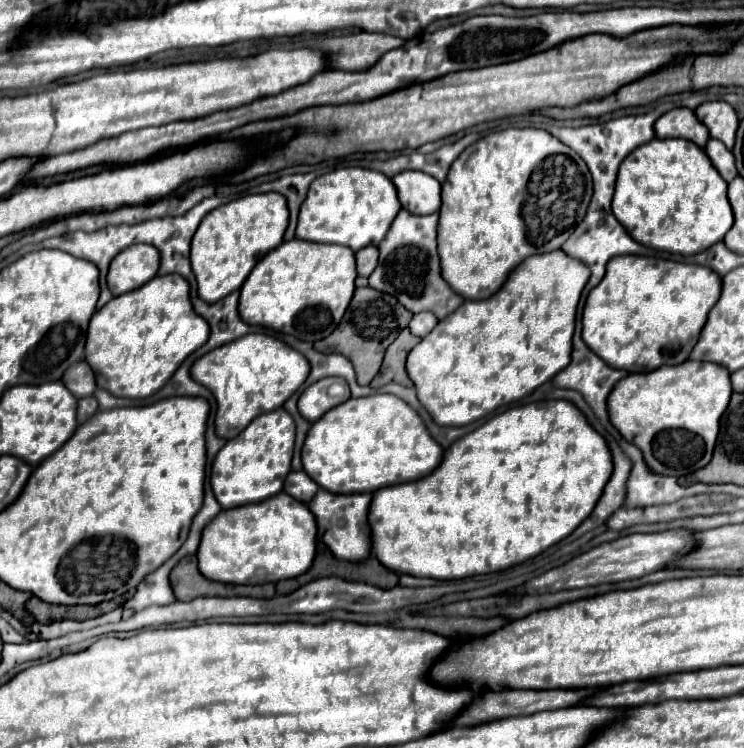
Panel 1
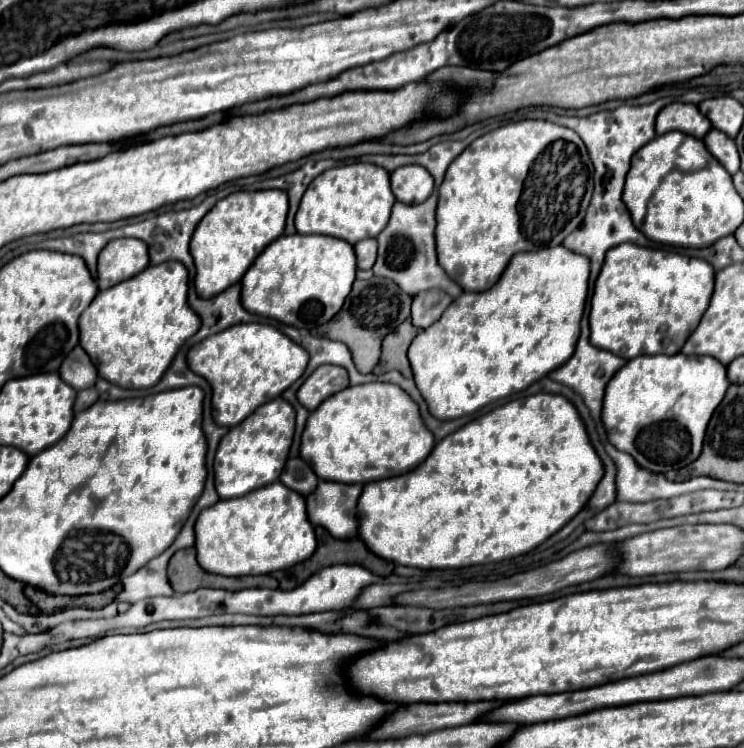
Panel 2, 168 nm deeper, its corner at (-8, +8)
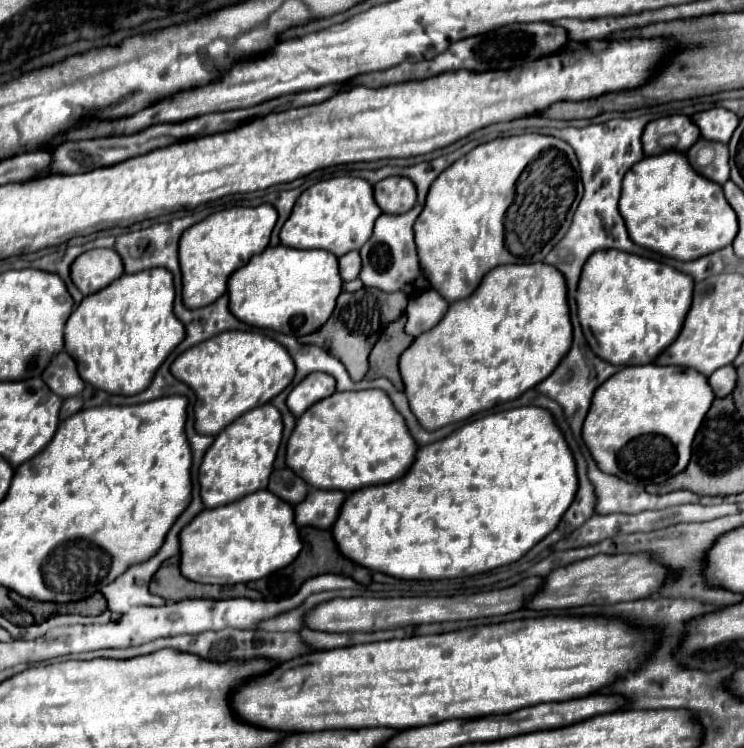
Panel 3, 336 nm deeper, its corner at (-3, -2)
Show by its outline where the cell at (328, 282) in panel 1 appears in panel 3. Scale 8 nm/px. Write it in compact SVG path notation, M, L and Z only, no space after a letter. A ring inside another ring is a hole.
M286 246L266 248L262 254L254 254L242 270L230 274L228 282L228 298L230 312L244 324L256 328L272 328L290 336L304 336L318 330L332 314L336 306L336 298L342 288L342 278L338 274L338 258L326 250L294 250Z

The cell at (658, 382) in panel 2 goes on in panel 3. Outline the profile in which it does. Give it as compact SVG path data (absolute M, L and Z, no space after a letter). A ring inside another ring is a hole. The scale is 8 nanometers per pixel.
M628 366L594 392L582 438L602 472L626 482L662 482L686 468L692 440L712 400L708 378L692 368Z

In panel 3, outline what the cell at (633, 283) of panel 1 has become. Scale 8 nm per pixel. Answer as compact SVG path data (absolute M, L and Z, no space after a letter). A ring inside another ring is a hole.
M598 250L582 266L576 304L590 348L614 366L650 364L674 342L692 302L692 278L672 266L620 250Z

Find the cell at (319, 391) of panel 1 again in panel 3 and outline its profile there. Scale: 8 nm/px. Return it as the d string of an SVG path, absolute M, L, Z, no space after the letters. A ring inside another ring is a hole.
M308 374L298 386L292 388L292 392L286 398L288 410L298 418L304 410L308 410L318 400L330 396L336 390L336 382L330 374Z

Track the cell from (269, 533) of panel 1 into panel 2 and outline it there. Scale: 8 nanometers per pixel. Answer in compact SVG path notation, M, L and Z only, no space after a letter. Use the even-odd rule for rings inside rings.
M281 482L269 484L235 500L219 500L215 506L203 510L195 524L195 538L197 538L195 548L197 548L199 564L211 574L257 576L257 574L287 570L295 564L309 560L317 550L317 538L313 524L307 520L307 510L303 500L305 500L303 494L283 486Z

